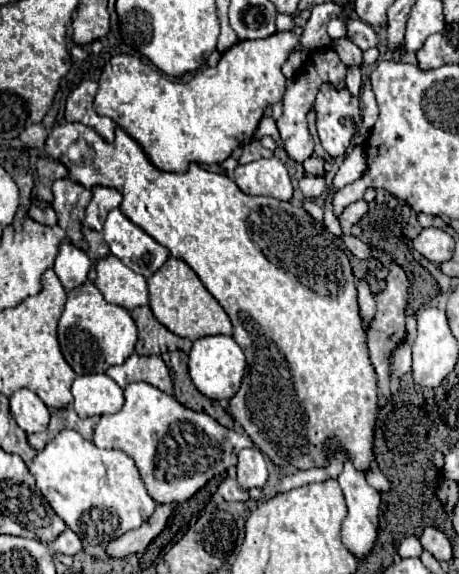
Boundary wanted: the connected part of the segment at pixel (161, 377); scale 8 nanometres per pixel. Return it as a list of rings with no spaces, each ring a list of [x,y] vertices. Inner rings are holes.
[[[132,354],[124,364],[112,366],[106,374],[120,386],[126,388],[132,382],[148,382],[166,394],[172,394],[170,370],[160,356],[138,356]]]

